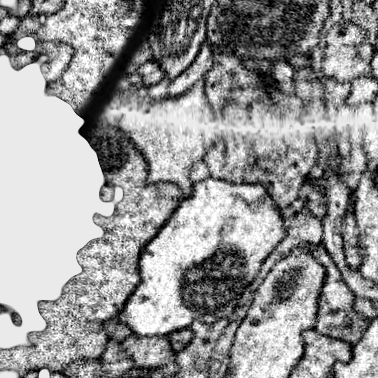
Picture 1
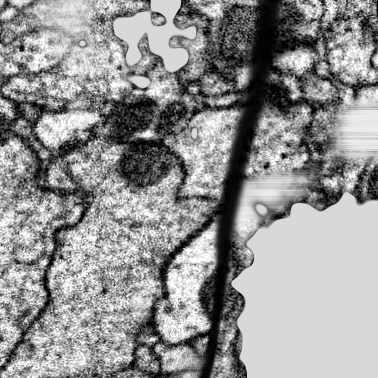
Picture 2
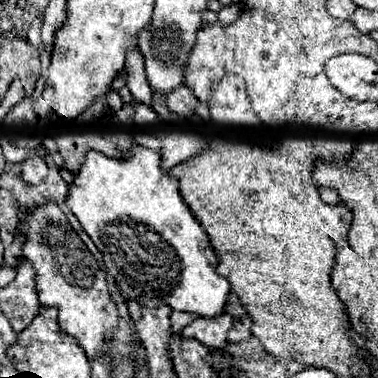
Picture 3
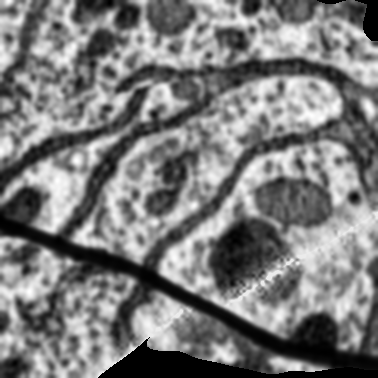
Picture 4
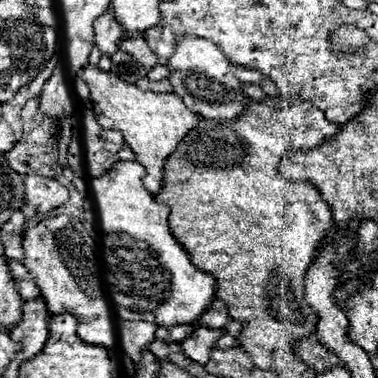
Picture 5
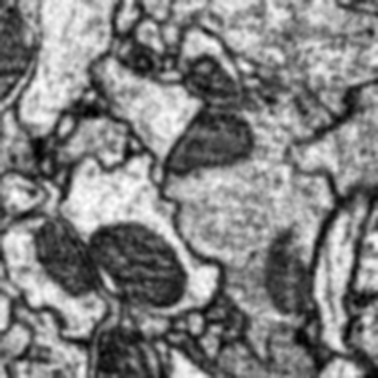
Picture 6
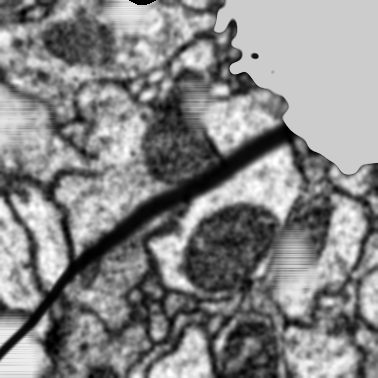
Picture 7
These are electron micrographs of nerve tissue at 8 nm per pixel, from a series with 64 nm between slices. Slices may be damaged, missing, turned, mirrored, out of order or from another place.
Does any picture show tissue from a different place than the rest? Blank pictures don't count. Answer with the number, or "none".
4

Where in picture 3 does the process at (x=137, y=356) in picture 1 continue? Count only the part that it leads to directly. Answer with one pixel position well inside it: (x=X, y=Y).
(x=212, y=333)

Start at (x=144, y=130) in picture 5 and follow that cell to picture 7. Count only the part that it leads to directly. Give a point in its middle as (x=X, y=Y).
(x=242, y=132)

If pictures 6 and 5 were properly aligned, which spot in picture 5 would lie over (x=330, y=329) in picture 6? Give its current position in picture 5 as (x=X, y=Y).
(x=324, y=330)

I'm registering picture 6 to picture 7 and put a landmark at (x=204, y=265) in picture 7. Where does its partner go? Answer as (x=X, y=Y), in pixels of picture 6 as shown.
(x=163, y=278)

